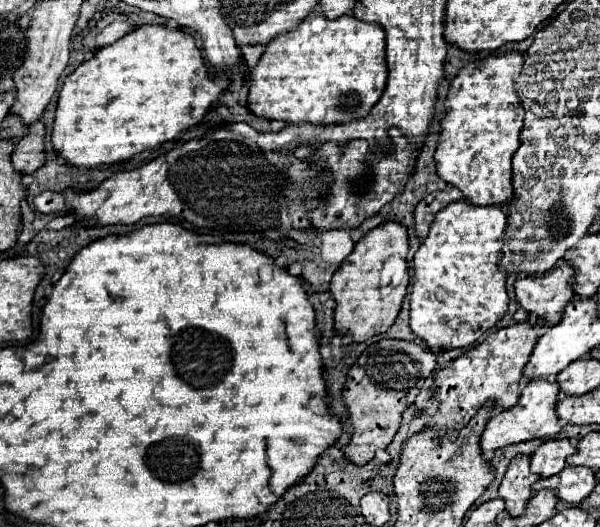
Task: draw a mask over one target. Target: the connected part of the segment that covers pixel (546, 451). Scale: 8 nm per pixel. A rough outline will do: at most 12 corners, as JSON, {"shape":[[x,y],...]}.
{"shape":[[547,440],[531,454],[531,470],[541,478],[565,468],[573,440]]}

